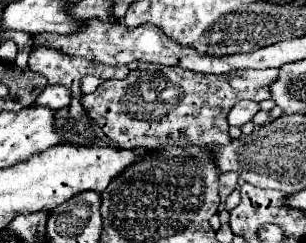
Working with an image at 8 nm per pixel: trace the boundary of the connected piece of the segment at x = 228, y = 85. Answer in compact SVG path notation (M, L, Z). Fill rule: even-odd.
M140 63L138 69L130 71L126 79L110 79L104 81L94 93L84 95L82 107L88 117L104 131L104 135L114 141L122 149L130 147L168 147L168 145L226 145L230 141L228 135L228 113L230 109L242 101L266 101L270 99L270 83L278 79L278 69L238 69L234 73L224 75L202 75L194 71L186 71L182 67L162 67L152 63Z

